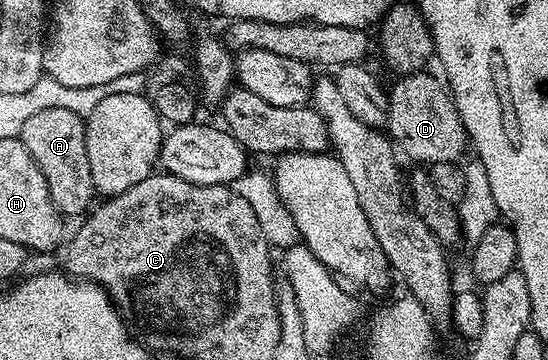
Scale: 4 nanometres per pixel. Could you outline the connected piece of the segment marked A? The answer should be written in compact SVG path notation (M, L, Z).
M50 108L28 118L18 134L18 139L22 140L25 150L29 150L33 162L37 162L41 174L45 174L49 198L53 198L53 206L64 218L82 217L92 207L91 199L97 196L93 172L89 170L89 153L85 150L86 129L84 117L73 110Z

